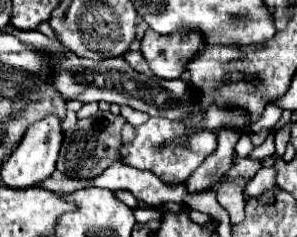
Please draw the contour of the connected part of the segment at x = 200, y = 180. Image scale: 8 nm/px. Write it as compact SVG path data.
M219 130L217 150L209 158L205 158L205 162L187 180L187 186L191 192L199 192L209 186L215 186L225 176L225 172L233 164L233 154L235 154L233 148L235 148L239 136L241 134L235 134L235 130Z

